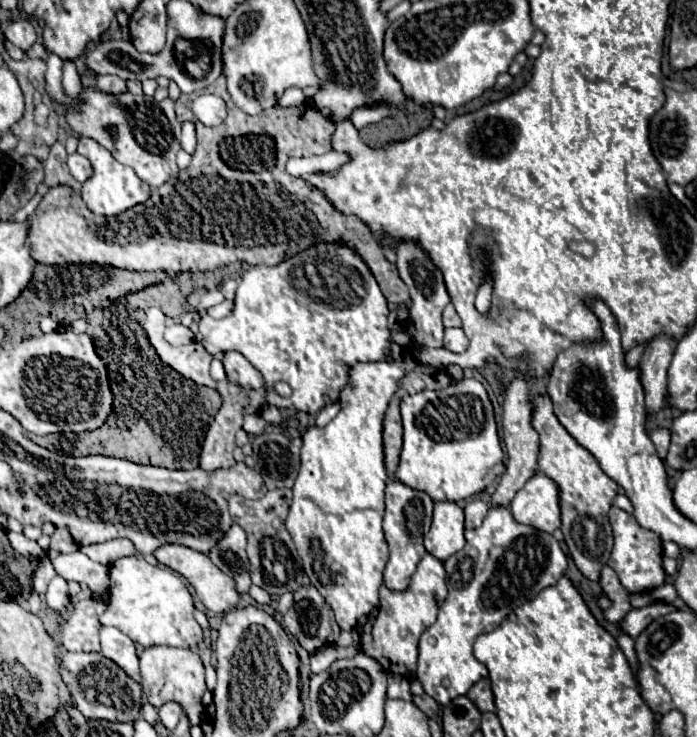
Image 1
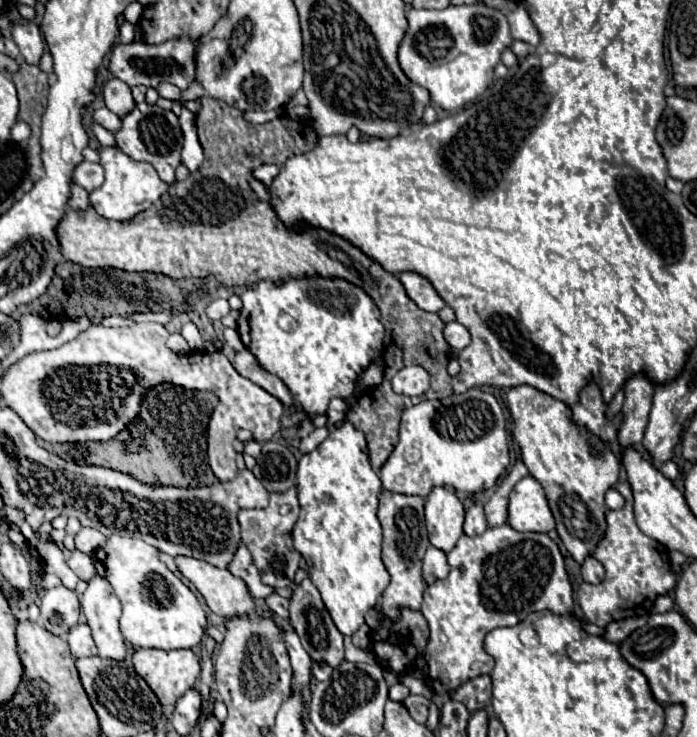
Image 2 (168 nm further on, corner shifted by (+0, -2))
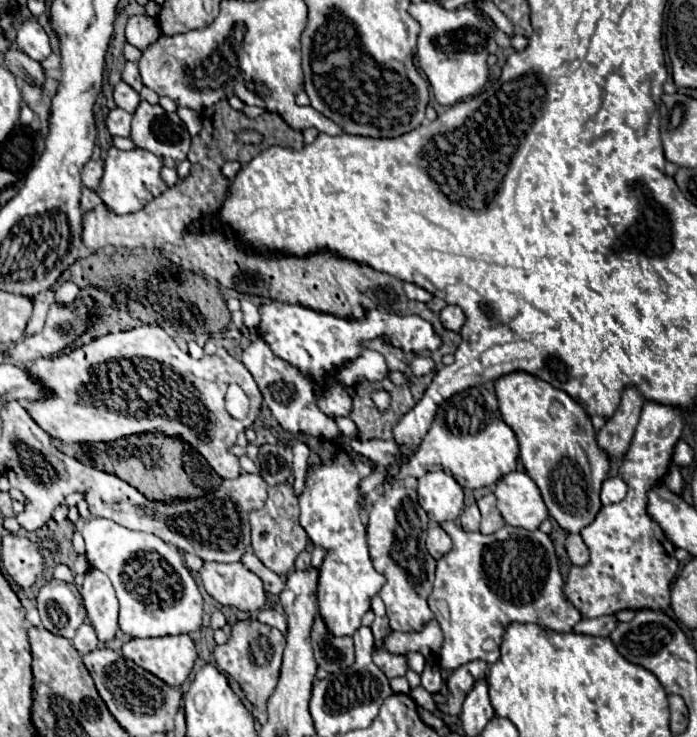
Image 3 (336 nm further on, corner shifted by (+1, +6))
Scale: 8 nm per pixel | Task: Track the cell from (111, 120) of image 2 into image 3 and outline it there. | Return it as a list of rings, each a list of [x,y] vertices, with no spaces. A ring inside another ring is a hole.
[[[113,109],[107,113],[107,129],[111,135],[127,137],[129,135],[129,125],[131,125],[131,115],[121,109]]]

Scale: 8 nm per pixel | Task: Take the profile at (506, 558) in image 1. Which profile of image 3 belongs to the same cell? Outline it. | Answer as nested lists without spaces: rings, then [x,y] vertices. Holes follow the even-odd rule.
[[[455,523],[441,525],[453,541],[453,549],[437,561],[435,583],[429,595],[429,607],[435,613],[435,619],[443,631],[443,645],[439,651],[439,665],[443,669],[457,669],[469,661],[481,659],[489,665],[499,659],[499,645],[505,625],[511,621],[517,623],[539,623],[553,631],[573,631],[575,623],[581,621],[579,609],[569,603],[563,593],[563,577],[559,571],[557,555],[549,535],[543,531],[527,531],[519,527],[505,525],[491,535],[483,535],[481,531],[465,531]]]

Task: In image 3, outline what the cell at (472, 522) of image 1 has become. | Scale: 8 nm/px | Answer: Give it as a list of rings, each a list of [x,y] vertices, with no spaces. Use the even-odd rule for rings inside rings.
[[[477,503],[465,507],[459,519],[461,519],[461,527],[465,527],[465,531],[477,531],[479,523],[481,523],[481,513],[479,513]]]

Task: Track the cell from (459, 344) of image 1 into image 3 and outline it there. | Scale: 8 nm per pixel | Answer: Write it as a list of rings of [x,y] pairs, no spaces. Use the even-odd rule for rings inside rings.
[[[447,305],[441,311],[441,325],[445,329],[449,329],[449,331],[459,333],[463,329],[463,325],[465,325],[465,313],[459,307],[455,307],[455,305]]]

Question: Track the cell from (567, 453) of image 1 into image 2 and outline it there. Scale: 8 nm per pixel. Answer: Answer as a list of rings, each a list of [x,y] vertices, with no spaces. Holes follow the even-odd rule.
[[[530,385],[512,387],[506,393],[506,403],[514,419],[512,435],[520,447],[520,457],[530,475],[546,491],[550,511],[556,519],[556,531],[564,547],[582,563],[604,537],[604,493],[618,481],[620,461],[606,443],[572,421],[572,411],[566,403]]]

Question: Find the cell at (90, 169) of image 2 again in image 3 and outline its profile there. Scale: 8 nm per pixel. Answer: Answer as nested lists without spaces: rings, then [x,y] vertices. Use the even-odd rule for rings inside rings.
[[[87,161],[83,171],[81,171],[81,179],[83,179],[83,185],[89,187],[89,189],[95,189],[97,183],[101,181],[101,175],[103,175],[103,163],[101,161]]]

